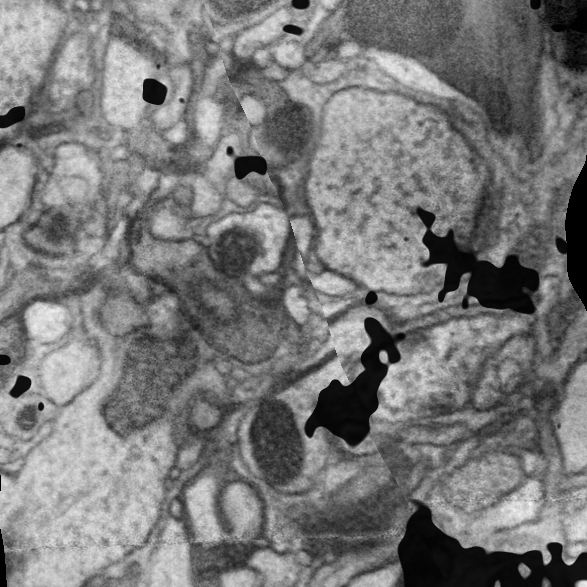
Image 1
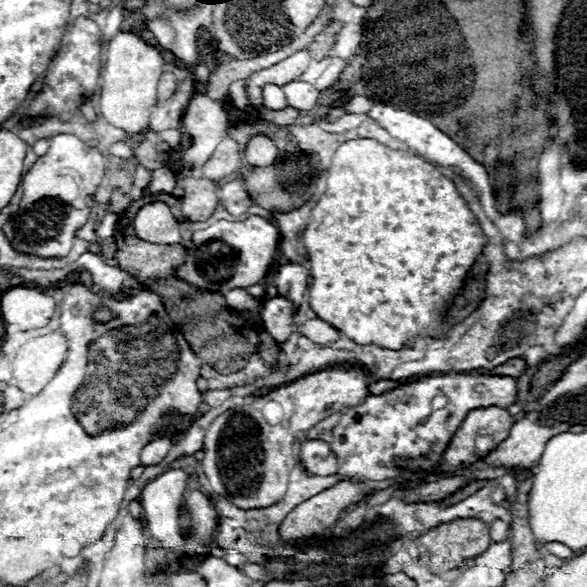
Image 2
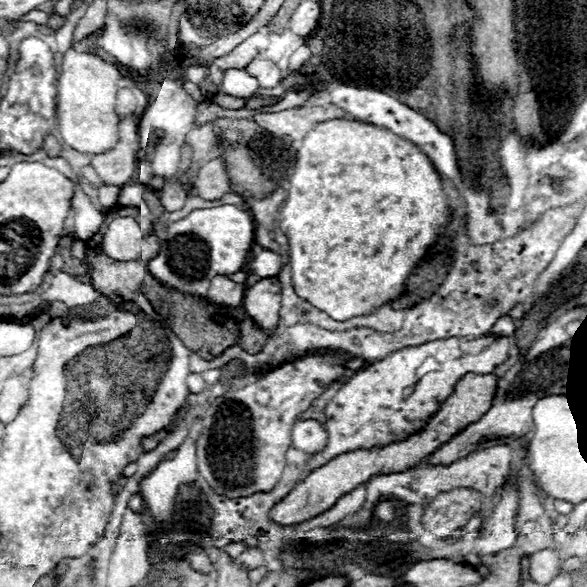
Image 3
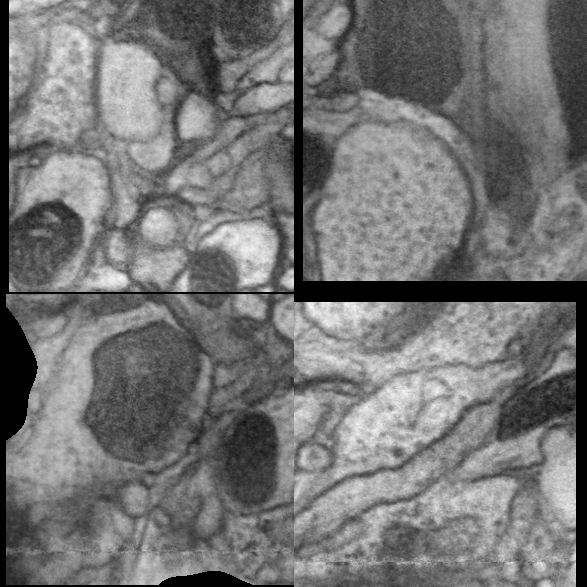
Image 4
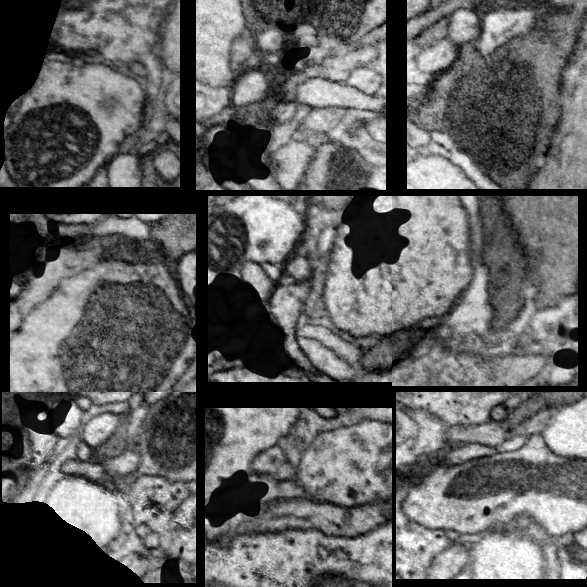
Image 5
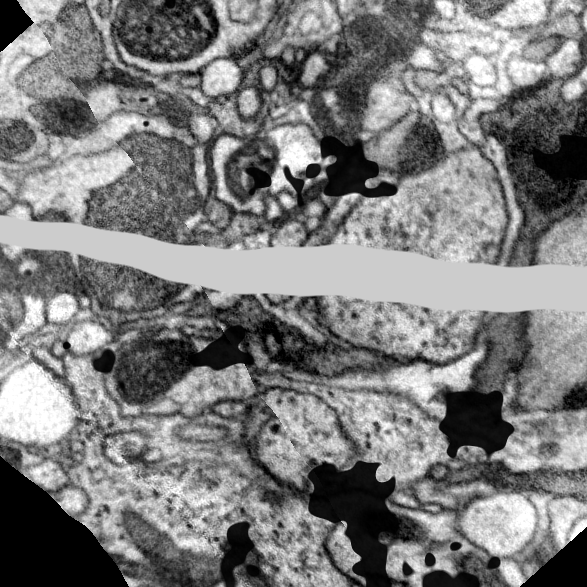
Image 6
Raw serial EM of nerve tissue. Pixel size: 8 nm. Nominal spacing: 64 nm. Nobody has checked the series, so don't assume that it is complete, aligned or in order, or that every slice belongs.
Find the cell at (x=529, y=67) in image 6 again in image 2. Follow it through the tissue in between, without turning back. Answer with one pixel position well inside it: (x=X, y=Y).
(x=347, y=46)

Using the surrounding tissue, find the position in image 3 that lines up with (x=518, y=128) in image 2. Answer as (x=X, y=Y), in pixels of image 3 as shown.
(x=484, y=93)

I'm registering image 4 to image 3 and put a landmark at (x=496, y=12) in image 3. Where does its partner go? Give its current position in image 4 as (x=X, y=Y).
(x=530, y=20)

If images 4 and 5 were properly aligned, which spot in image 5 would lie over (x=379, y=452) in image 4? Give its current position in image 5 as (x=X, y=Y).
(x=335, y=486)

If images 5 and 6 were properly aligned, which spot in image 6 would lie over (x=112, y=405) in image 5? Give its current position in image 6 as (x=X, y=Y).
(x=107, y=319)

